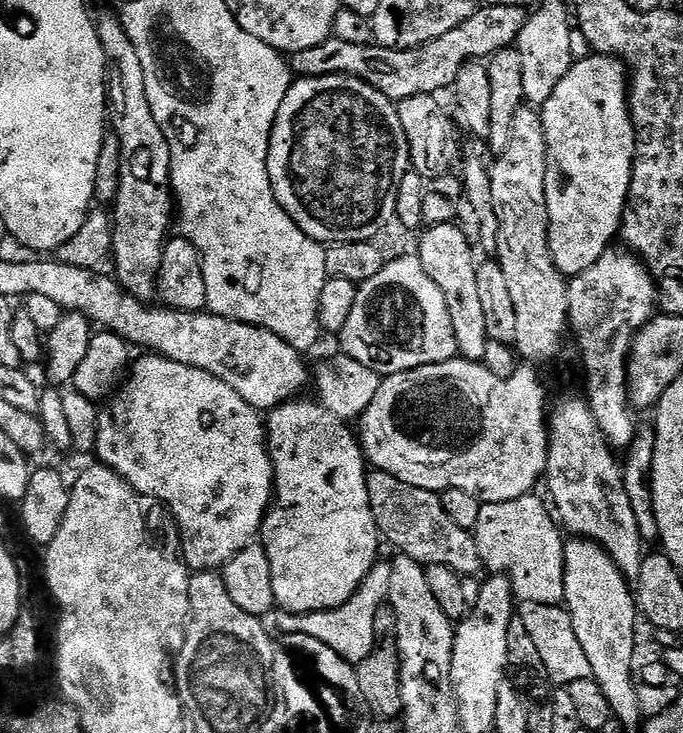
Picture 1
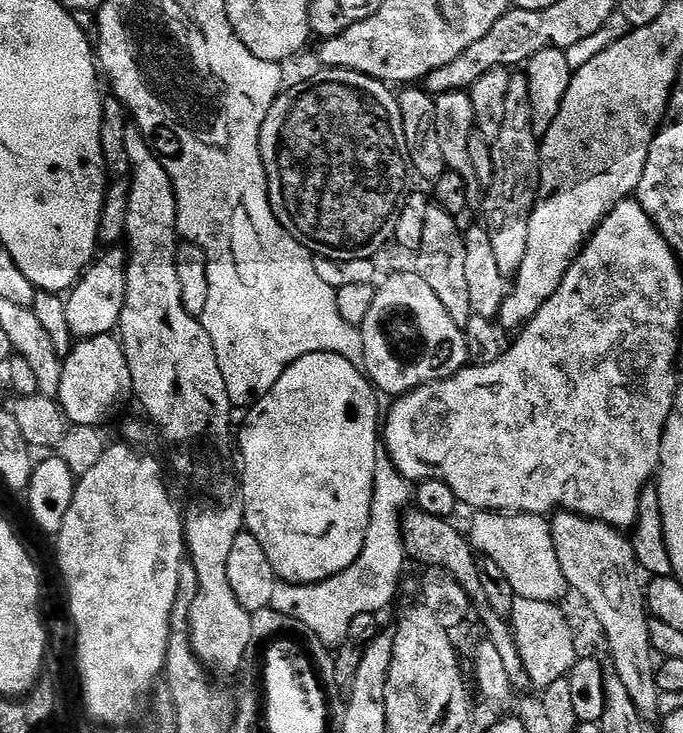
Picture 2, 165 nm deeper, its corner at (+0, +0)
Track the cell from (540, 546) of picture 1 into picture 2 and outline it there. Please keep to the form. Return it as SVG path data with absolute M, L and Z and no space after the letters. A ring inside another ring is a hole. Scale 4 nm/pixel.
M480 510L472 520L471 539L477 553L489 560L498 562L498 566L510 578L510 586L514 586L517 597L534 598L534 602L560 602L564 592L569 591L566 578L562 574L562 566L558 566L558 550L554 550L552 525L544 516L529 516L527 514L505 514Z

